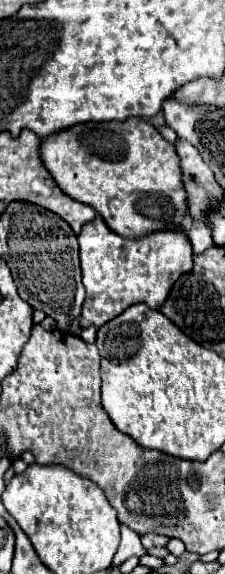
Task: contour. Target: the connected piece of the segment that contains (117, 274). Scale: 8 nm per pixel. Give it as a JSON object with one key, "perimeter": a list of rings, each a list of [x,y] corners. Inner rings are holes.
{"perimeter":[[[99,215],[79,233],[79,259],[87,291],[79,325],[97,329],[135,303],[159,309],[173,283],[193,267],[191,243],[183,233],[159,231],[143,239],[125,239],[115,235]]]}

